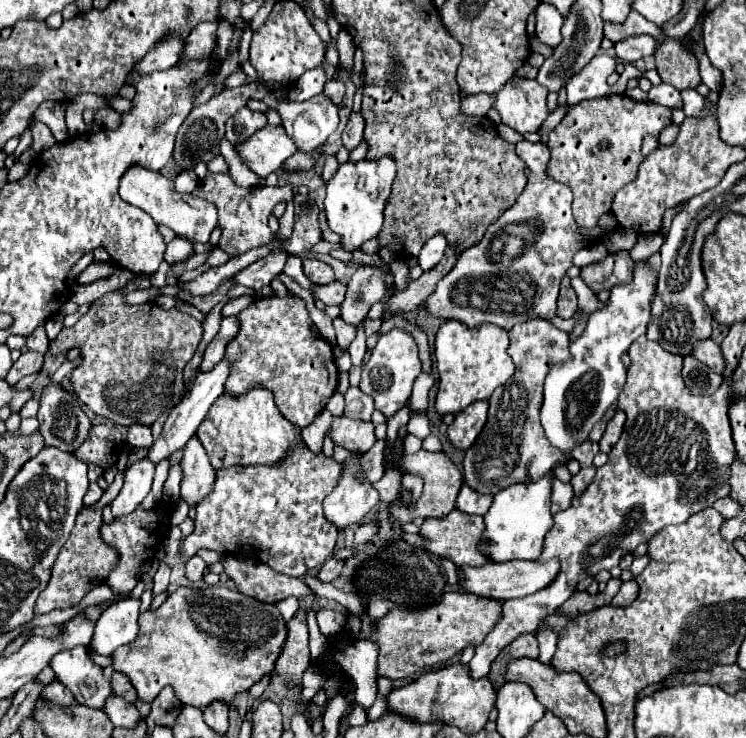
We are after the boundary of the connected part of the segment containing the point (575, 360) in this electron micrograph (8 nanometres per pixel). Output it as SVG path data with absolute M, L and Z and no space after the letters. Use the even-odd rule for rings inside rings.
M647 260L635 262L633 280L629 284L613 286L605 306L587 318L583 334L571 342L571 364L549 370L541 406L541 424L549 442L567 456L565 462L559 462L555 468L565 466L573 458L573 448L589 438L593 426L601 422L605 412L617 402L617 396L627 382L627 370L621 356L639 336L647 334L657 278L659 272Z

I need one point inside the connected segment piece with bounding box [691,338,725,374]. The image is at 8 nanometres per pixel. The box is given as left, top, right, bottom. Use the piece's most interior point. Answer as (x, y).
(706, 351)

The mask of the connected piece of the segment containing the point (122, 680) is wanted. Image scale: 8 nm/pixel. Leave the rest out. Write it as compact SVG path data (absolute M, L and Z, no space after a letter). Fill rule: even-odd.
M113 672L111 676L111 688L113 688L113 694L127 700L127 702L135 702L137 700L137 694L135 694L135 688L131 686L129 678L125 674L119 674L119 672Z

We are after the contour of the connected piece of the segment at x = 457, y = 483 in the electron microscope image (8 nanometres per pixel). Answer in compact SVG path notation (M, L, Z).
M419 450L417 454L413 456L403 456L401 458L401 466L407 474L415 474L419 478L423 478L425 482L425 488L423 488L423 494L419 496L419 500L413 504L413 506L401 506L399 502L395 504L389 504L389 514L399 522L399 524L405 524L405 522L413 522L415 518L443 518L447 516L453 508L455 508L455 500L457 500L457 494L461 490L461 472L459 468L443 454L443 452L427 452L427 450Z

